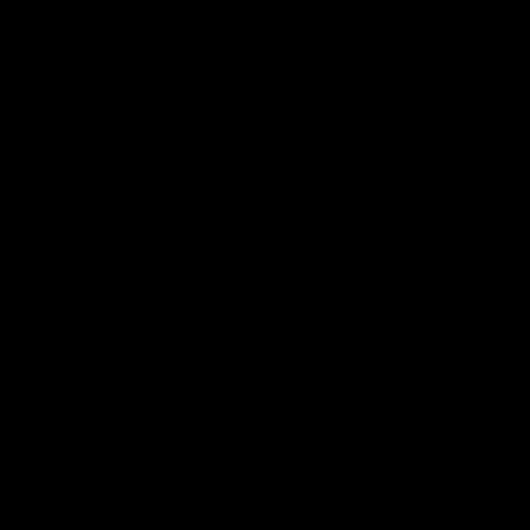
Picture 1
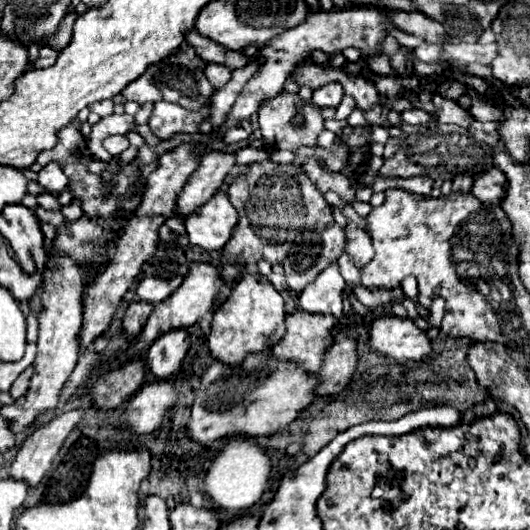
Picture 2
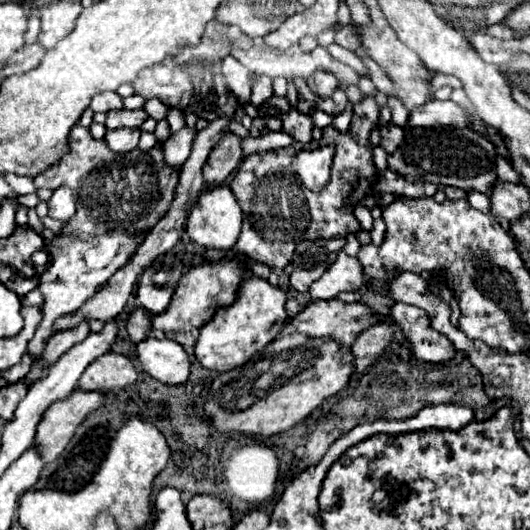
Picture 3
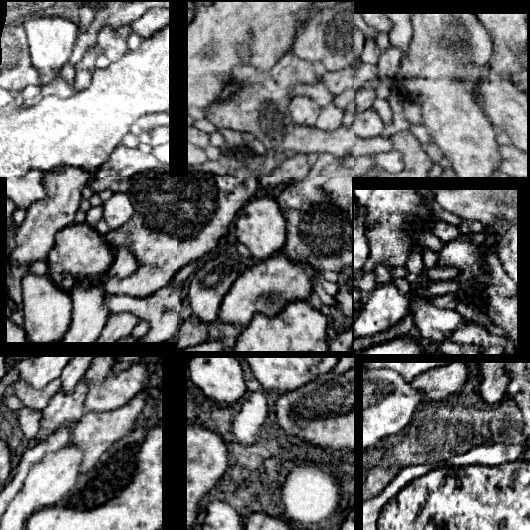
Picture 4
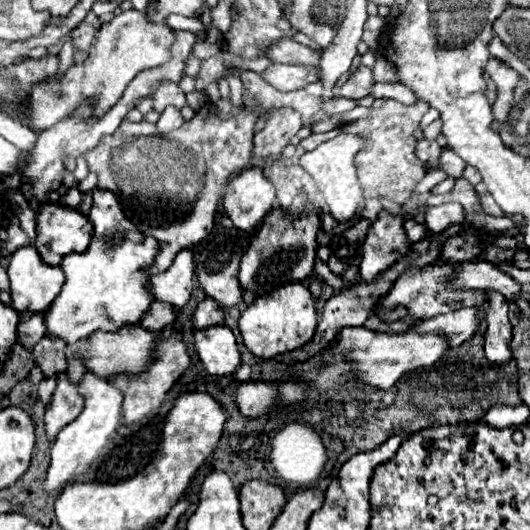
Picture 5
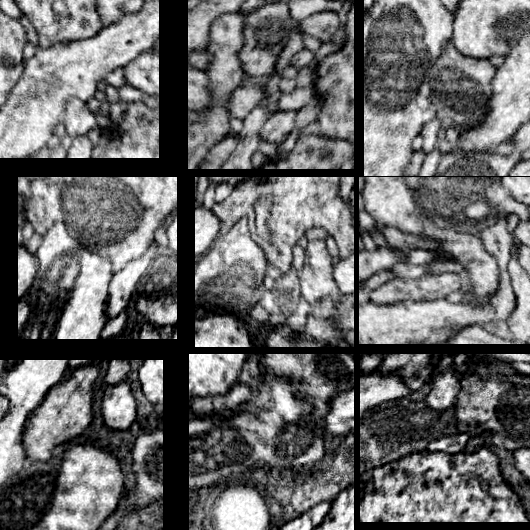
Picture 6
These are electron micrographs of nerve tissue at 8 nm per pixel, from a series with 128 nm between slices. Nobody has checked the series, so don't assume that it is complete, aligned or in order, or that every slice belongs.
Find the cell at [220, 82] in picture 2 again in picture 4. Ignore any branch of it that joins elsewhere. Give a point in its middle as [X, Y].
[308, 110]

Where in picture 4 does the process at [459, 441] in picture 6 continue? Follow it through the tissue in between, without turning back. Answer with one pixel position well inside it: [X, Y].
[490, 454]

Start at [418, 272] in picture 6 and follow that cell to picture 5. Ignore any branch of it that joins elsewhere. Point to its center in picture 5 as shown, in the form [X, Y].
[439, 217]

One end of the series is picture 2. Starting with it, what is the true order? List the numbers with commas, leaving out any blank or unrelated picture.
2, 3, 4, 5, 6

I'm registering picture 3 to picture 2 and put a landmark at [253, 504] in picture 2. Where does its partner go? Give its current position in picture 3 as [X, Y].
[259, 500]

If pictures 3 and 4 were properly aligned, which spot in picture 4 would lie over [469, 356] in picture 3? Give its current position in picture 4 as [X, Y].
[513, 392]

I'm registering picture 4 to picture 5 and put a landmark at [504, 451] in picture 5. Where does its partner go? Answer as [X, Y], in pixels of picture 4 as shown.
[503, 483]

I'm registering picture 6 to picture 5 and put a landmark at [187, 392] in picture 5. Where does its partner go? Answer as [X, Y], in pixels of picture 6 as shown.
[80, 454]

